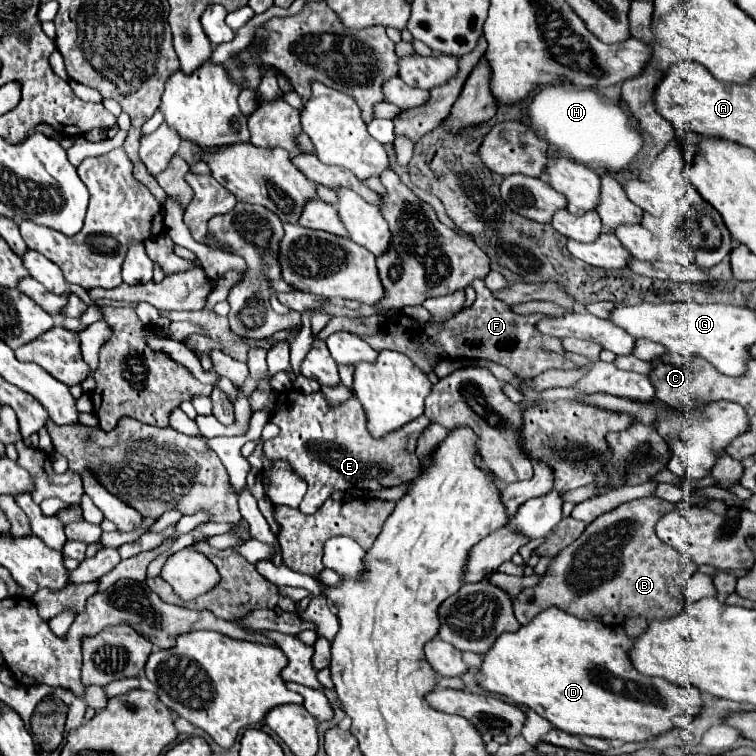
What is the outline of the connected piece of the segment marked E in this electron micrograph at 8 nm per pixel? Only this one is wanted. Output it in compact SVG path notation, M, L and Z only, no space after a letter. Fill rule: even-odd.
M290 389L277 396L277 407L269 420L280 428L280 433L264 444L264 454L270 460L286 460L292 472L306 480L308 490L299 505L299 510L304 514L316 512L334 490L380 490L400 486L408 482L414 472L418 472L418 456L414 450L418 436L430 424L426 416L404 424L388 436L374 438L366 428L368 418L358 398L330 406L322 398L322 392L306 396L300 390L297 393L294 390L298 389ZM291 402L294 404L289 404Z

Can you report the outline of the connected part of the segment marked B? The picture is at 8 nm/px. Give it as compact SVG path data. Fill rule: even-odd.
M640 498L600 514L576 542L556 556L540 584L524 588L516 596L518 622L526 624L550 606L560 606L582 620L606 624L622 624L632 616L652 620L678 614L686 606L686 580L698 572L698 566L656 536L656 522L672 510L676 510L676 504L668 500Z

